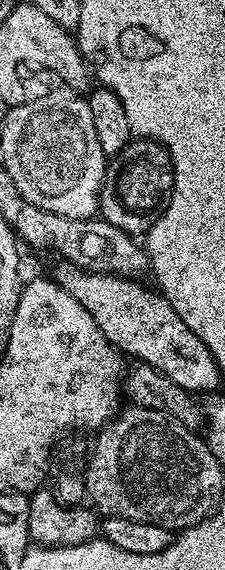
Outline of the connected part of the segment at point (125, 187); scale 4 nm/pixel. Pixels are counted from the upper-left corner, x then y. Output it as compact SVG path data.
M135 138L127 143L121 155L117 156L112 173L104 180L106 198L120 213L121 220L133 220L136 217L157 217L161 215L168 202L168 196L174 191L174 167L170 163L170 153L160 143L152 139Z

